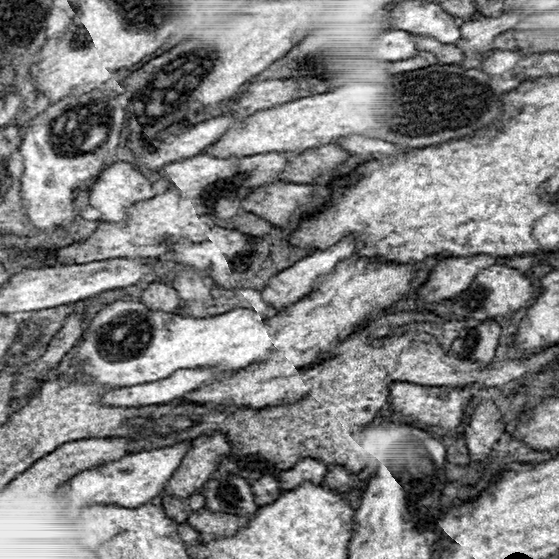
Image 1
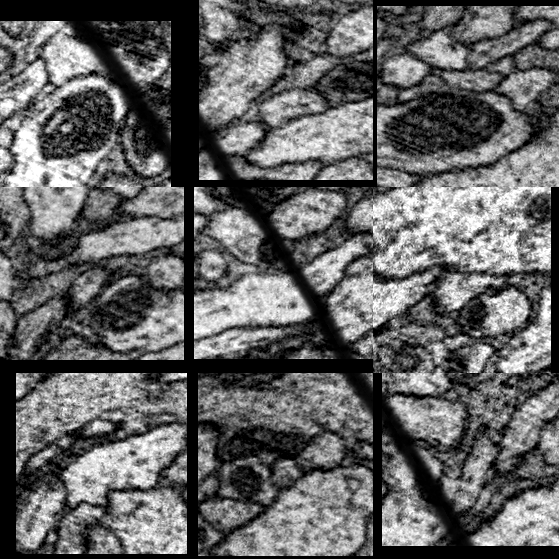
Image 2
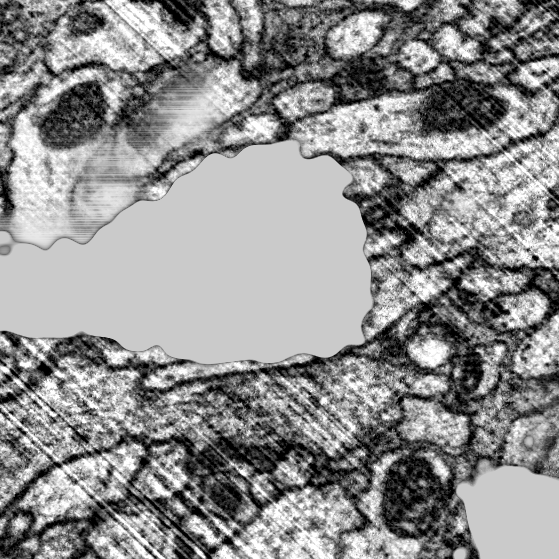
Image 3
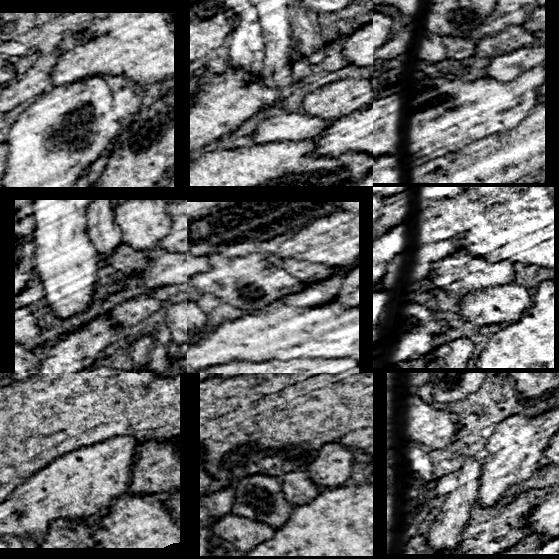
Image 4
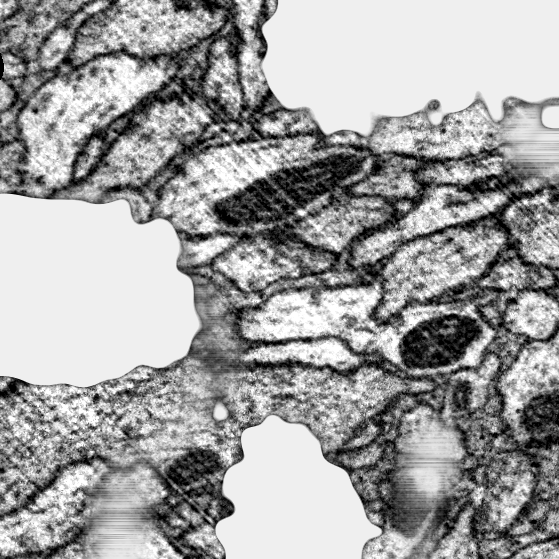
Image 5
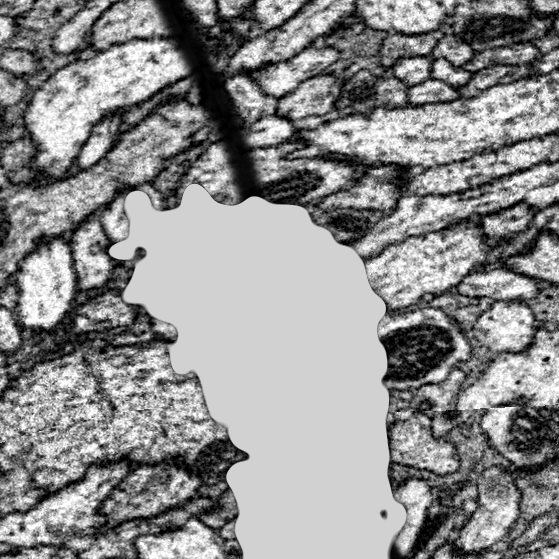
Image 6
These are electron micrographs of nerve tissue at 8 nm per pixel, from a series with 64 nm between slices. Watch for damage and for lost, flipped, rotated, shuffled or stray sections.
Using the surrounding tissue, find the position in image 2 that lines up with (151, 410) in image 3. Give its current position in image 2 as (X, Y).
(175, 399)

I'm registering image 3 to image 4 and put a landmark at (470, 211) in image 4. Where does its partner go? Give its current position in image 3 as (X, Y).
(497, 218)

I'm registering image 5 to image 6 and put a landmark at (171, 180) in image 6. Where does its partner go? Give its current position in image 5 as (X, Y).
(159, 191)

